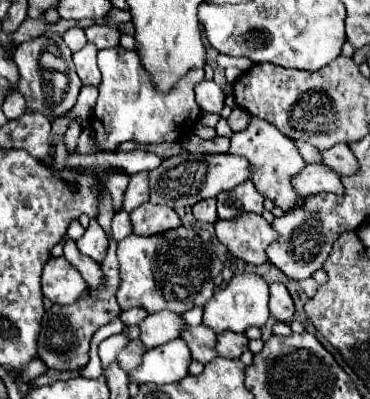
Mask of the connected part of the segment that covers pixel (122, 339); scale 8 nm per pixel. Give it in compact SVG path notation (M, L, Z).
M118 333L118 335L112 335L112 337L108 337L108 339L104 339L104 341L100 343L98 355L100 355L104 367L110 367L110 363L116 361L116 353L118 353L120 349L124 349L124 347L128 345L128 341L130 341L130 339L128 339L126 335Z

